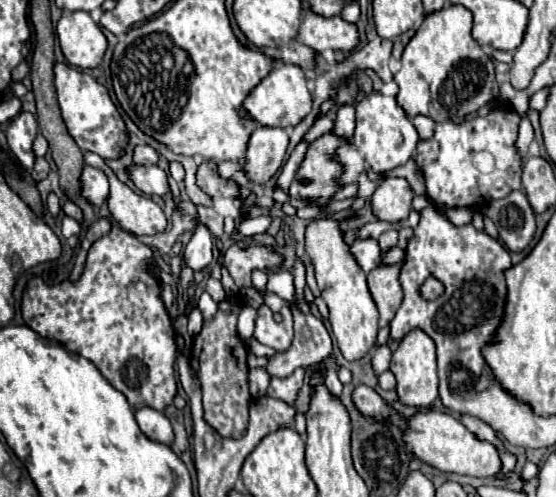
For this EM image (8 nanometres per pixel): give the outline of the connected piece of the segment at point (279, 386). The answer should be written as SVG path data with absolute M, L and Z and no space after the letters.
M296 369L290 377L286 379L278 379L278 377L272 377L270 381L270 387L268 387L268 397L274 397L274 399L282 399L284 403L288 405L294 405L296 399L298 399L298 391L302 387L302 381L304 381L304 369Z

